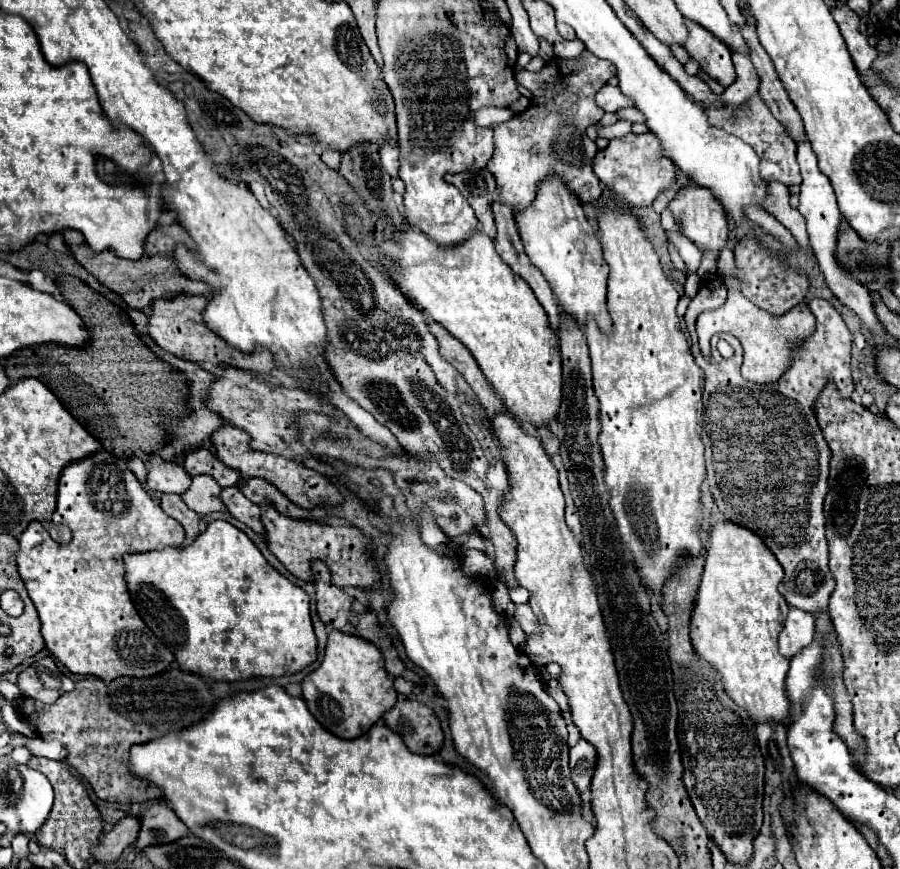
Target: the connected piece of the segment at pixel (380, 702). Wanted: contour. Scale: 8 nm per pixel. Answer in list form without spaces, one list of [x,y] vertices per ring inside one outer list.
[[[331,631],[323,665],[303,681],[303,699],[313,717],[333,735],[355,739],[365,735],[397,701],[393,677],[383,667],[383,653],[369,641]]]

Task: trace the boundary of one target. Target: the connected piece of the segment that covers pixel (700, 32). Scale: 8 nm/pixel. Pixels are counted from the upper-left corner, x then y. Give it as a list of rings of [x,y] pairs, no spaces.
[[[685,19],[689,39],[685,41],[687,53],[701,65],[701,71],[715,77],[723,87],[729,87],[735,81],[735,69],[731,63],[731,51],[721,43],[721,39],[713,39],[709,31],[697,27],[697,23],[689,23]]]

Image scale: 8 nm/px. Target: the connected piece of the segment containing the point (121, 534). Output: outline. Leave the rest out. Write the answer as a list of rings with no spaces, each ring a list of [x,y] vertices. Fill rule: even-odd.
[[[99,451],[63,469],[53,522],[63,523],[75,529],[75,537],[69,545],[55,543],[49,537],[47,529],[43,529],[37,521],[33,521],[19,539],[21,551],[17,557],[19,573],[25,581],[29,597],[33,599],[39,611],[41,633],[43,633],[45,645],[51,651],[51,655],[59,659],[71,673],[95,675],[95,677],[105,679],[105,683],[111,683],[113,679],[121,675],[141,679],[141,677],[169,671],[175,657],[139,619],[139,613],[133,601],[129,599],[129,591],[125,587],[123,557],[127,553],[153,551],[153,549],[163,549],[169,545],[183,547],[183,541],[185,541],[183,527],[173,517],[169,517],[159,507],[159,503],[155,503],[145,493],[137,477],[125,467],[125,461],[111,457],[111,453],[107,451]]]

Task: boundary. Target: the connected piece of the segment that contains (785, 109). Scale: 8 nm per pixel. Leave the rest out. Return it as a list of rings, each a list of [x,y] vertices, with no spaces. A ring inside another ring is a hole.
[[[751,21],[741,25],[741,35],[745,35],[745,43],[749,43],[749,51],[753,51],[751,61],[755,65],[757,73],[759,73],[759,79],[761,79],[759,95],[769,105],[773,117],[779,119],[787,127],[789,135],[795,141],[805,139],[805,129],[803,129],[801,115],[797,113],[795,105],[787,97],[787,93],[785,93],[785,89],[783,89],[783,85],[781,85],[779,77],[777,77],[773,61],[759,43],[757,33],[755,33],[755,25]]]

